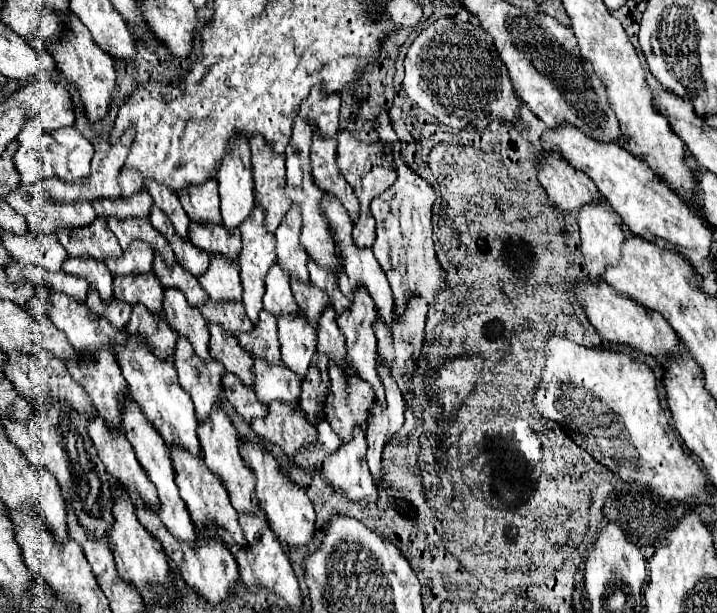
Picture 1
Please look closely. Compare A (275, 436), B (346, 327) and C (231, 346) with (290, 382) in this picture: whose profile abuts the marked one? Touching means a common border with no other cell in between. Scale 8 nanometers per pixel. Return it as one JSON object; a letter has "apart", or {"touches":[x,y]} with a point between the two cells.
{"A":{"touches":[283,403]},"B":"apart","C":{"touches":[253,372]}}

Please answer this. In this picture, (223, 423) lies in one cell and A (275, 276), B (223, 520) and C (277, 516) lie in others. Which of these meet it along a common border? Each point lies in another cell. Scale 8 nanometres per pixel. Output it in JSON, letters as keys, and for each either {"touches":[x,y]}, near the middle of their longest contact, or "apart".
{"A":"apart","B":{"touches":[222,484]},"C":{"touches":[252,472]}}

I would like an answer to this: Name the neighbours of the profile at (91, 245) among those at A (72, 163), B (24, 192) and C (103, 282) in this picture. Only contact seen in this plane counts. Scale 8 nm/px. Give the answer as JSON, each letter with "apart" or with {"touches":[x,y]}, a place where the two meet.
{"A":"apart","B":{"touches":[76,228]},"C":{"touches":[87,256]}}

